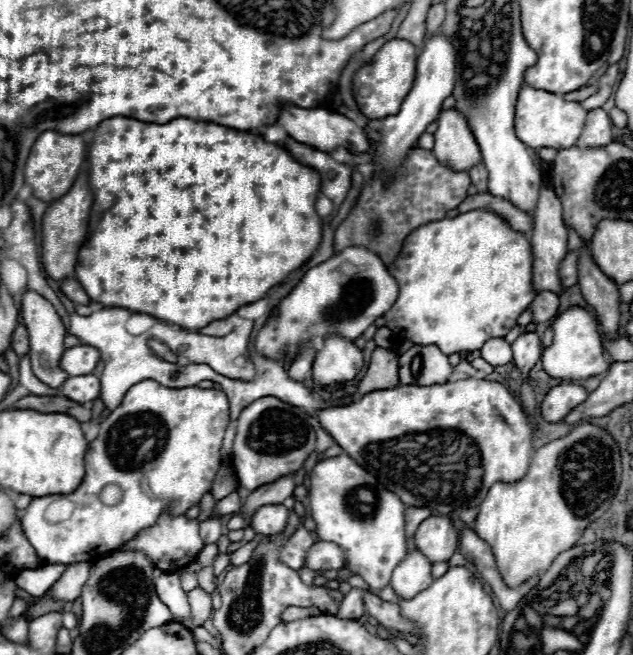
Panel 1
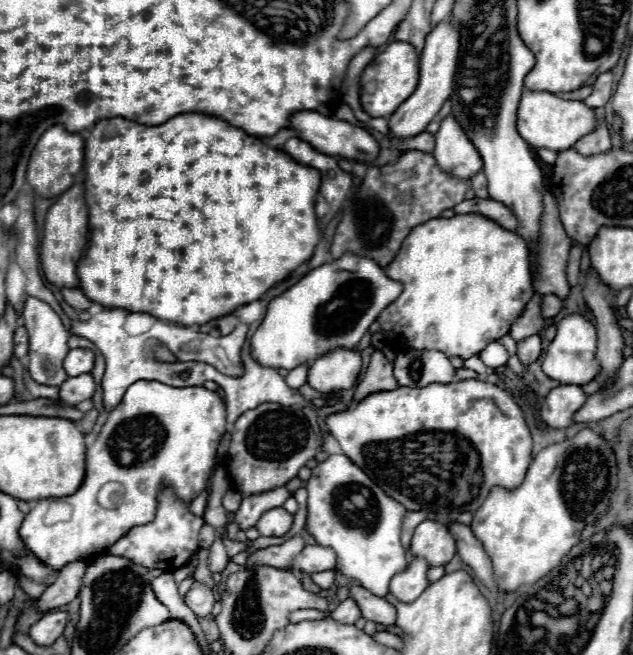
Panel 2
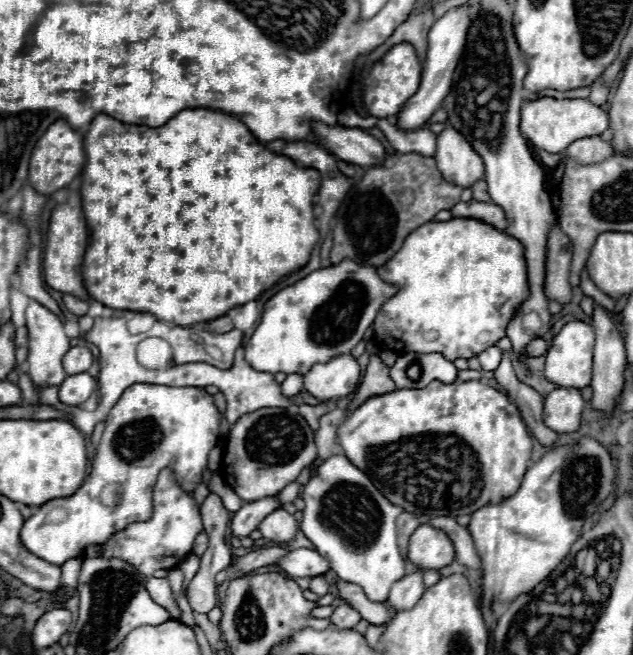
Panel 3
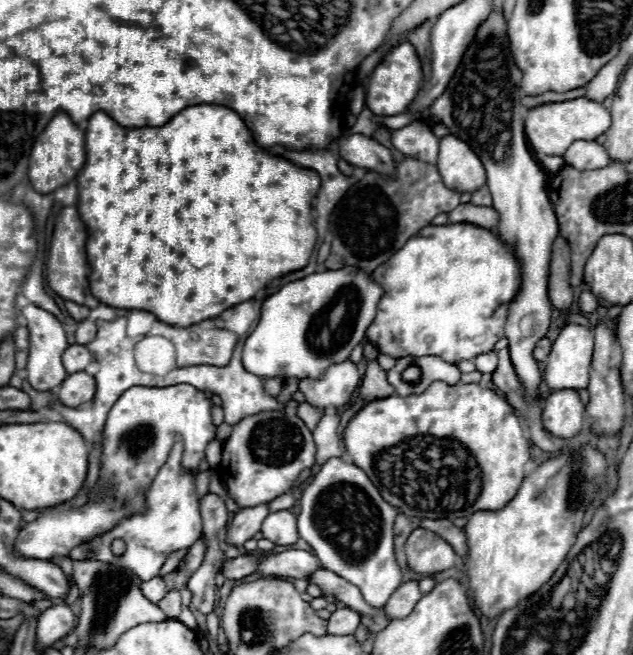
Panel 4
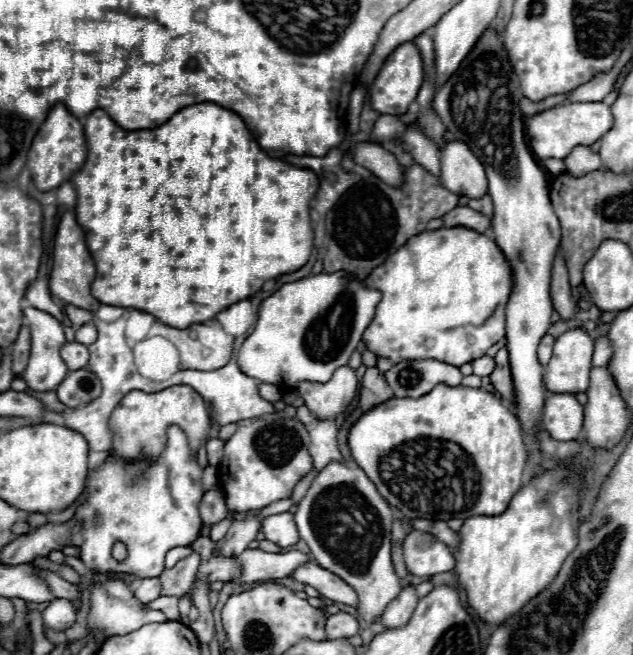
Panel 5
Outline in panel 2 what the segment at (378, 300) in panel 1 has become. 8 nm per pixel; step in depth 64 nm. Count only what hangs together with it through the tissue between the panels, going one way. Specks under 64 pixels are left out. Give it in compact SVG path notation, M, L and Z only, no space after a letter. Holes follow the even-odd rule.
M346 252L342 258L330 264L322 264L310 270L300 282L296 282L292 288L288 288L284 294L280 294L268 304L268 312L260 328L254 332L250 340L252 346L250 354L256 362L264 366L292 370L298 364L314 362L316 358L330 352L332 348L354 348L356 342L360 342L360 338L366 334L370 324L376 322L378 314L390 302L394 302L394 298L398 298L400 292L402 292L402 284L390 280L378 262Z

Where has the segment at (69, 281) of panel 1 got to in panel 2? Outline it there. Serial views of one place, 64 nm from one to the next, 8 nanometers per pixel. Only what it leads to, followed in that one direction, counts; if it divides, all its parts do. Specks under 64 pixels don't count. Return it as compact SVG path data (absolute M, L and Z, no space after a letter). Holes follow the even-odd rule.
M62 288L62 294L64 294L64 298L66 298L66 302L72 306L72 308L76 308L76 310L86 310L86 308L90 308L90 300L84 296L84 292L80 290L80 288Z

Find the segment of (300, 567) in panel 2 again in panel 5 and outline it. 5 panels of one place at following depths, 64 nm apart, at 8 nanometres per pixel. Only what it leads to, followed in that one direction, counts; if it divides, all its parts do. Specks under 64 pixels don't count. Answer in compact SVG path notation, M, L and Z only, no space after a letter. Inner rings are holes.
M244 550L238 554L238 562L242 566L240 578L234 580L234 584L254 584L264 580L276 580L290 576L296 568L310 562L310 556L298 550L272 554L262 550Z

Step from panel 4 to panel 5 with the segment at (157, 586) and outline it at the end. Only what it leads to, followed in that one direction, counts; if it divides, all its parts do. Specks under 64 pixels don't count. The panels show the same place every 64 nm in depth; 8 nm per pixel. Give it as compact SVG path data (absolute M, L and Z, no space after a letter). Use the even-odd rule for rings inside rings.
M146 578L136 586L136 598L140 602L152 602L160 596L160 590L162 590L162 586L160 586L158 578Z

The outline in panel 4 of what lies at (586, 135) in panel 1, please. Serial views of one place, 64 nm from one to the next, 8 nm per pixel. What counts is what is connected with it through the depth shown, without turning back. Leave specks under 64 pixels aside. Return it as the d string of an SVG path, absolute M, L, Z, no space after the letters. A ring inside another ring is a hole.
M576 140L564 152L564 162L576 170L596 170L598 166L606 166L610 162L610 156L606 148L596 140Z

